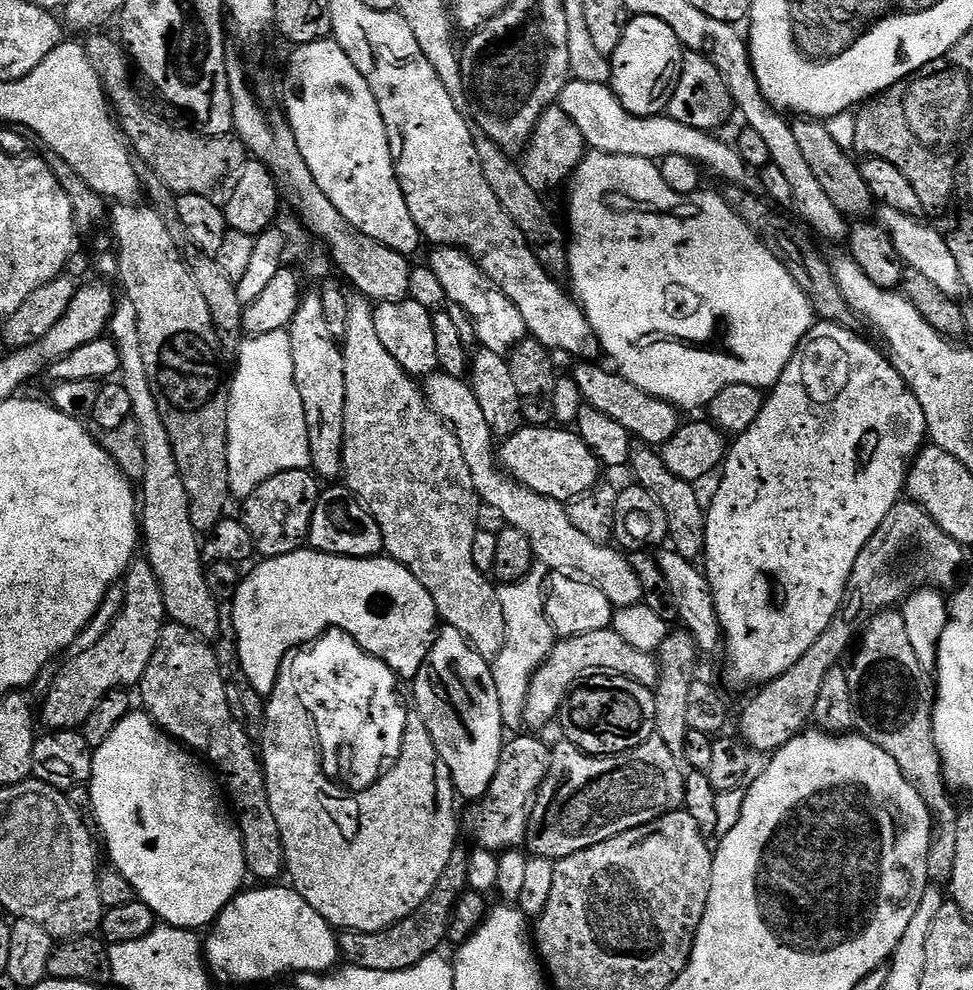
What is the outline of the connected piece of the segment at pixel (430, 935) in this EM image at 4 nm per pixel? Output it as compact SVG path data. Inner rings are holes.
M457 854L450 858L446 870L442 870L442 878L438 878L438 886L434 886L430 898L426 898L426 902L418 906L414 914L402 918L394 926L377 932L341 931L338 936L341 957L351 967L362 970L393 972L394 970L410 970L410 966L418 966L422 958L437 955L443 949L440 947L445 947L452 908L467 888L468 856Z

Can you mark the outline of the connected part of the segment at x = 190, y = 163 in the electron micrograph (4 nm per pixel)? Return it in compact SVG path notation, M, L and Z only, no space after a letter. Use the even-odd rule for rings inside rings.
M92 34L87 37L86 47L88 60L100 76L104 94L123 139L130 145L131 151L137 152L162 178L166 186L177 196L199 194L202 198L210 198L210 202L224 205L230 202L238 182L242 178L242 170L246 170L250 153L239 136L206 136L199 130L187 132L184 128L171 128L160 120L151 120L148 112L136 101L136 92L128 81L130 60L119 39L111 40L104 34Z

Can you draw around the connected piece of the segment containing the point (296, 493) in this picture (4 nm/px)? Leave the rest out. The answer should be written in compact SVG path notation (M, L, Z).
M299 468L266 478L266 482L262 482L254 494L242 501L244 525L246 530L250 530L250 538L254 538L256 552L261 557L298 552L308 544L310 518L314 518L314 506L321 491L321 481L308 468Z

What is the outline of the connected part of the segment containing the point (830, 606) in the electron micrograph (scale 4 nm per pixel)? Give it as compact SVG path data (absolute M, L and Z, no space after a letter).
M827 322L813 323L810 331L798 346L794 358L786 366L782 378L767 393L762 414L750 426L750 430L739 433L731 441L728 455L724 457L722 471L719 473L720 485L712 496L712 504L706 508L706 546L702 557L702 571L708 577L716 613L720 619L722 644L728 648L728 668L732 676L740 684L769 684L774 678L786 674L790 666L822 638L822 630L830 626L834 614L838 614L838 606L842 602L842 594L846 590L846 582L850 578L850 570L854 570L854 562L858 562L858 554L862 554L862 546L870 542L874 530L882 526L882 518L890 514L890 510L901 499L906 488L908 470L916 453L925 447L928 427L926 414L922 414L922 406L918 406L918 398L906 386L904 379L894 370L887 355L875 343L867 344L851 327L843 324Z

